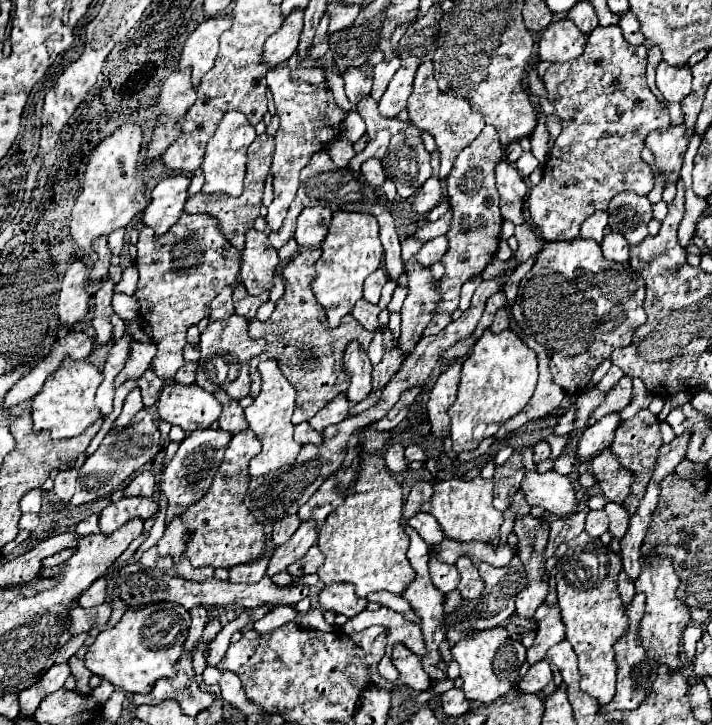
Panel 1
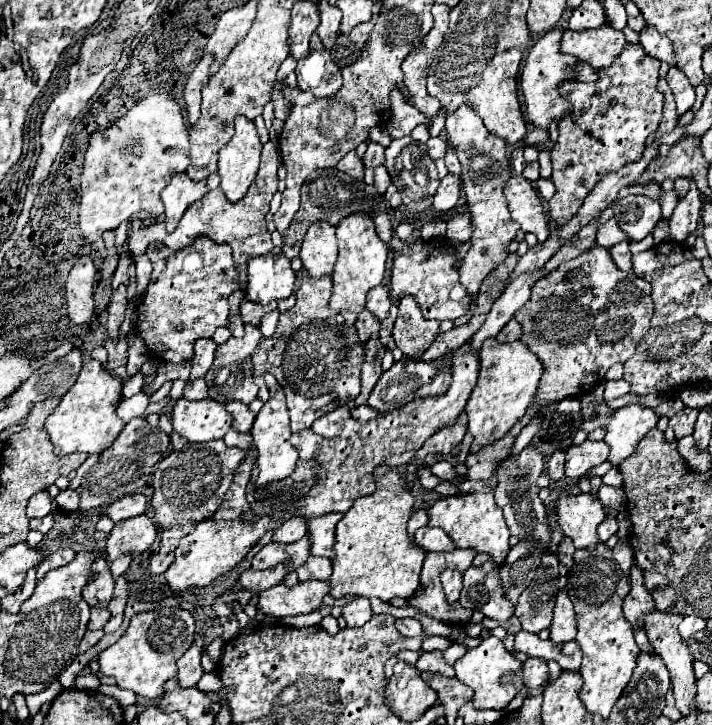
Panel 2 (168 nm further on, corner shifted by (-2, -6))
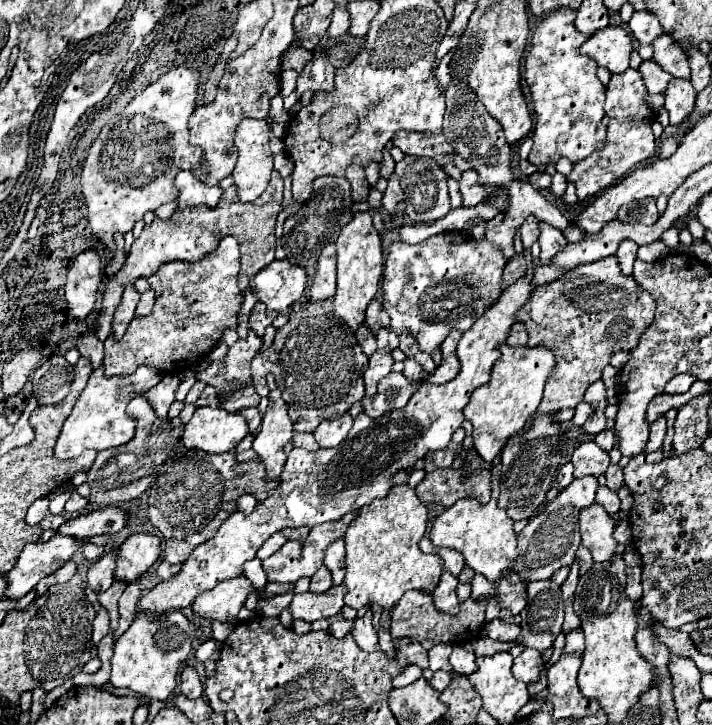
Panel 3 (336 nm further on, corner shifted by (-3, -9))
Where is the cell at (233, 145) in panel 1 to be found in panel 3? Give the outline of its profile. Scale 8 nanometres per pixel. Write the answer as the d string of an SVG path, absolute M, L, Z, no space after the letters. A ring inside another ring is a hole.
M244 119L236 127L234 143L238 147L238 163L232 171L232 177L238 191L238 199L242 203L258 199L270 181L274 163L268 139L270 129L266 121Z

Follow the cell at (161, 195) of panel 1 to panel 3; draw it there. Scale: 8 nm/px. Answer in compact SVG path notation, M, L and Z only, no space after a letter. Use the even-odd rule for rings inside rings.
M180 171L174 179L174 185L178 189L178 199L176 199L178 211L182 211L186 207L198 207L198 205L216 207L216 203L220 201L220 195L222 195L220 187L204 185L196 177L192 177L190 171Z

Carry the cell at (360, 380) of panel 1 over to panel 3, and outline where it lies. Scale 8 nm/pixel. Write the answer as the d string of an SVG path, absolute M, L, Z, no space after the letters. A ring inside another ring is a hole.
M380 329L376 333L376 343L378 343L378 349L376 353L370 357L370 363L368 363L368 369L364 371L364 383L366 383L366 395L368 397L374 397L376 395L376 385L378 381L390 373L392 369L392 349L388 345L388 329Z

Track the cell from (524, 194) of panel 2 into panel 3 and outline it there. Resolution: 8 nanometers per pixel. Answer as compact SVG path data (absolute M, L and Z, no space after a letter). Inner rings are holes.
M540 221L538 223L540 225L540 237L538 237L538 241L540 241L540 261L542 263L548 263L568 241L566 241L566 237L558 231L558 229L554 229L552 225L548 225L548 223L544 223L544 221Z

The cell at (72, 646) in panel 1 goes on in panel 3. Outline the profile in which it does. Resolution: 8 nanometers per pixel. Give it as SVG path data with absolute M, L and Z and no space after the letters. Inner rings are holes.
M102 607L98 613L96 613L96 619L94 619L94 627L92 627L92 643L98 645L98 641L110 631L108 627L108 613L106 609Z

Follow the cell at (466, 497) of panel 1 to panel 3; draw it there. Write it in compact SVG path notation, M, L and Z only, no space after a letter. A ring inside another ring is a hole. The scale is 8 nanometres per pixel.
M460 499L432 523L430 539L436 547L452 547L460 551L466 559L466 565L476 573L482 573L488 581L498 581L504 577L504 569L510 567L510 561L516 559L516 535L512 529L512 519L504 509L498 509L496 499L480 505L474 499Z

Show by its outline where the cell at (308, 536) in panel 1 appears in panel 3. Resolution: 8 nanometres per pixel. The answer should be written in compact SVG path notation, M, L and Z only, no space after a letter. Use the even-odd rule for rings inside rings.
M240 575L236 579L216 585L212 591L198 595L192 603L192 609L200 617L234 625L238 621L238 611L252 591L258 593L260 589L254 587L250 579Z

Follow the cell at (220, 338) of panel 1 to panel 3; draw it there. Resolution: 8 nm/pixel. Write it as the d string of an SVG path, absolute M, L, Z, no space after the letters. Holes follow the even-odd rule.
M250 331L246 339L238 339L226 353L224 361L214 361L208 369L200 371L198 373L198 379L212 385L216 389L216 393L220 395L220 407L226 409L226 411L240 411L244 407L258 407L260 403L260 397L254 389L254 383L252 383L252 375L250 375L250 361L252 357L260 351L262 347L262 339Z

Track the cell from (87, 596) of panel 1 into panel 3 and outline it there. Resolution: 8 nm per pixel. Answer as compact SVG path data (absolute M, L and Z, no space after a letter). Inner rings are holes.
M110 551L90 565L86 587L90 587L94 593L102 593L114 583L114 557L116 553Z

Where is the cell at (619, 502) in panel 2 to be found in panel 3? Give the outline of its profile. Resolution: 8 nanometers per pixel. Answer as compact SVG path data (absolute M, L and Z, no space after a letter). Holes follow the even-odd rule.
M598 487L598 491L596 491L596 503L600 503L610 515L614 515L616 511L620 511L620 499L618 499L618 495L612 489L608 489L608 487Z

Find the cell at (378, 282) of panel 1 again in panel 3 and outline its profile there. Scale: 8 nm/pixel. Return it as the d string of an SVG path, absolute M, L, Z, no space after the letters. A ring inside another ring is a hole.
M374 299L368 305L364 323L370 327L372 333L378 333L378 329L382 329L382 327L390 327L390 317L388 317L388 313L384 311L384 307L382 307L382 303L378 299Z

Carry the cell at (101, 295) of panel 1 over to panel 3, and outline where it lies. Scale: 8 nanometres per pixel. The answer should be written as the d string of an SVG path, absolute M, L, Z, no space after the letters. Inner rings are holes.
M128 285L128 287L124 289L120 307L116 309L116 315L114 315L114 325L112 325L112 329L114 329L114 335L116 335L116 337L122 337L122 335L124 335L128 323L130 323L132 317L134 317L134 309L136 309L138 299L140 299L140 293L134 289L134 285Z

